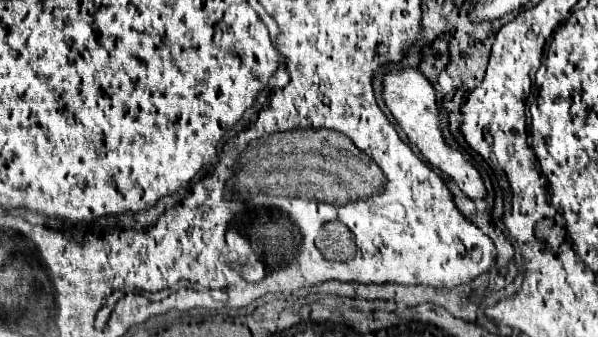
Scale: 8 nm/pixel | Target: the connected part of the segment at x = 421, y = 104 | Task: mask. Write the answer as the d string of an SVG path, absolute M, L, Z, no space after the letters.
M402 69L402 71L390 71L384 77L384 101L388 109L392 111L394 119L398 121L400 129L408 135L408 139L418 145L420 153L440 171L450 175L456 185L470 197L470 199L484 199L486 197L486 187L480 177L480 171L464 157L460 155L458 149L450 147L442 135L440 129L440 109L436 103L436 91L434 85L424 77L424 73L416 69Z

